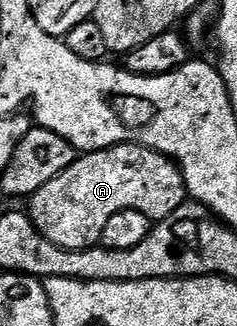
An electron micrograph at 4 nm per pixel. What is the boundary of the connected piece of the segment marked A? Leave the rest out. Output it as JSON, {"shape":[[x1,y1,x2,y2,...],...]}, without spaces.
{"shape":[[128,143,76,156,68,169,62,169,29,198,29,216,49,243,62,249,93,249,99,245,105,223,117,211,141,211,154,223,173,215,187,200,183,172,171,158]]}

